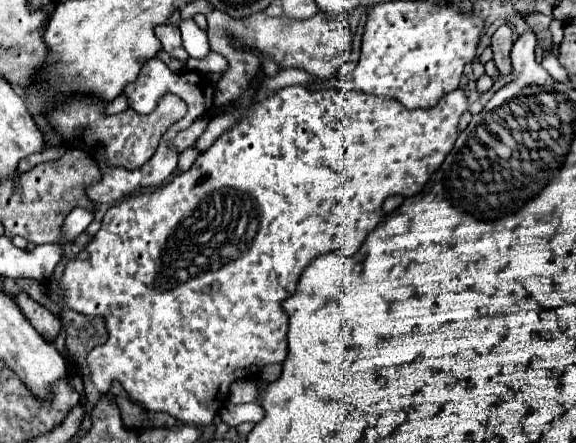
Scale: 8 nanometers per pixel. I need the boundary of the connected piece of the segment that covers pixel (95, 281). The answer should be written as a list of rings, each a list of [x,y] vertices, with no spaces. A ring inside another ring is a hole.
[[[292,85],[278,89],[272,95],[262,95],[258,93],[258,103],[250,107],[246,117],[234,125],[230,131],[222,133],[210,149],[198,155],[194,165],[184,171],[174,175],[174,179],[156,191],[146,191],[142,195],[130,197],[114,207],[110,207],[102,219],[100,231],[92,237],[90,243],[86,243],[88,259],[71,259],[64,267],[62,277],[58,279],[58,297],[64,301],[64,305],[72,311],[84,313],[84,315],[100,315],[106,317],[108,325],[108,341],[102,347],[94,347],[92,353],[88,353],[88,369],[90,369],[90,379],[94,387],[100,393],[108,393],[112,381],[120,381],[124,391],[130,395],[134,403],[144,405],[148,411],[164,411],[172,417],[176,417],[182,423],[196,425],[196,427],[206,427],[212,425],[214,417],[222,409],[224,401],[228,401],[228,391],[230,385],[236,379],[252,379],[260,373],[262,367],[266,365],[282,365],[286,355],[288,355],[288,315],[282,309],[282,301],[288,299],[298,285],[298,279],[302,271],[310,265],[312,259],[316,259],[322,253],[328,251],[340,251],[342,255],[352,257],[368,233],[382,221],[382,203],[386,197],[402,193],[404,197],[416,195],[422,191],[430,175],[442,165],[444,157],[450,153],[454,147],[454,141],[458,137],[456,125],[460,115],[468,109],[466,95],[462,89],[454,89],[446,93],[436,107],[430,109],[416,109],[408,111],[404,109],[398,101],[388,99],[388,97],[372,97],[362,91],[336,91],[336,89],[326,89],[326,91],[308,91],[302,85]],[[176,257],[182,259],[182,269],[166,269],[168,265],[176,263]]]

